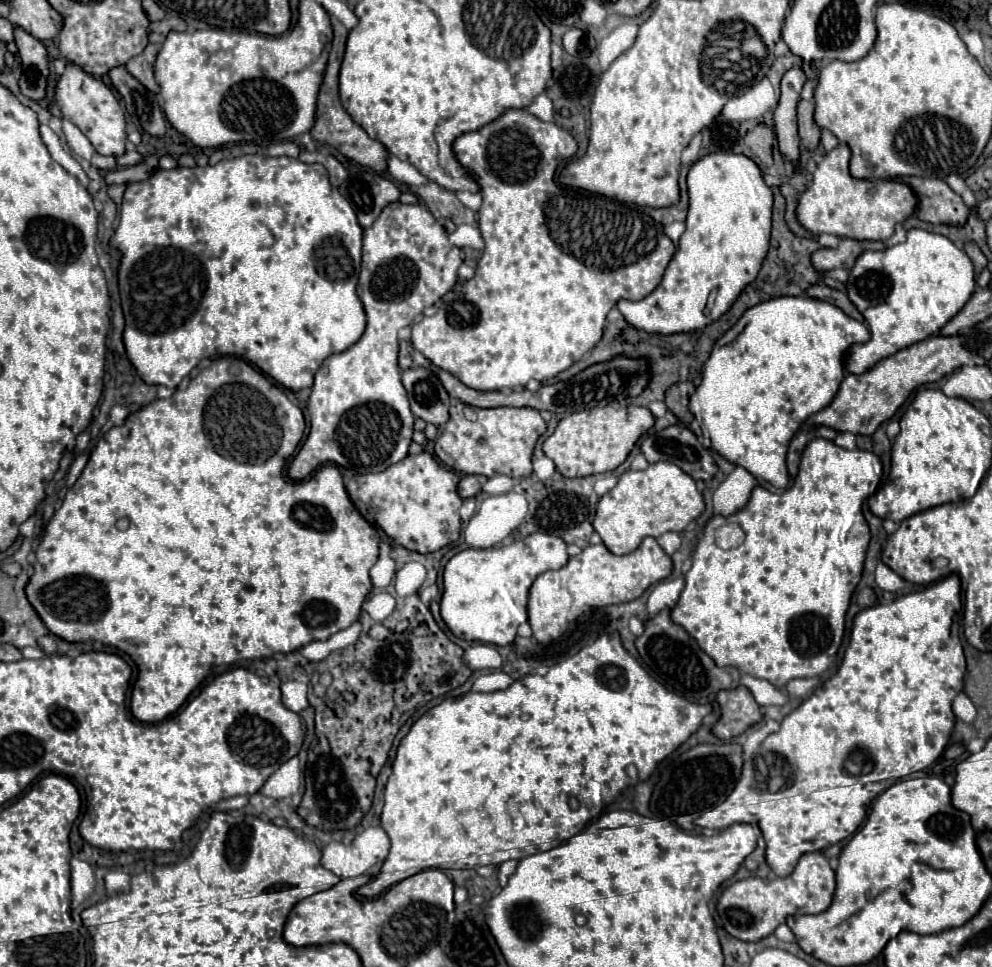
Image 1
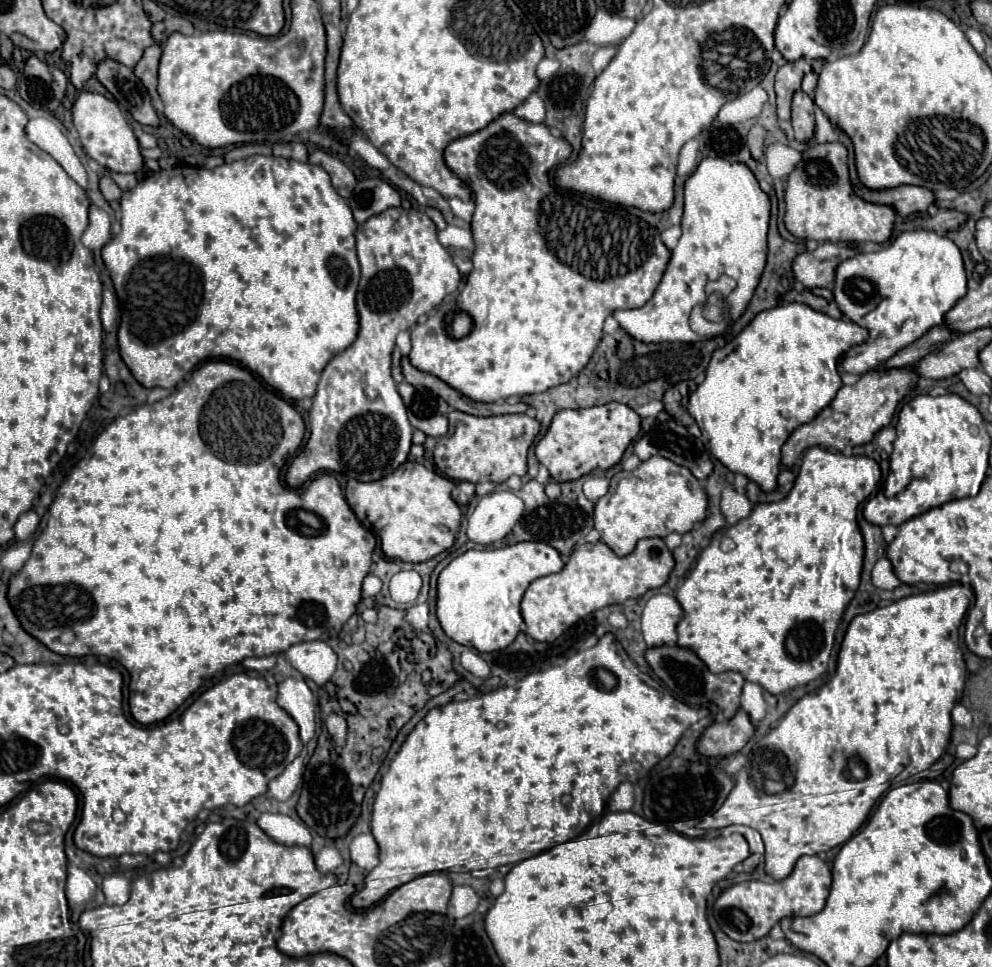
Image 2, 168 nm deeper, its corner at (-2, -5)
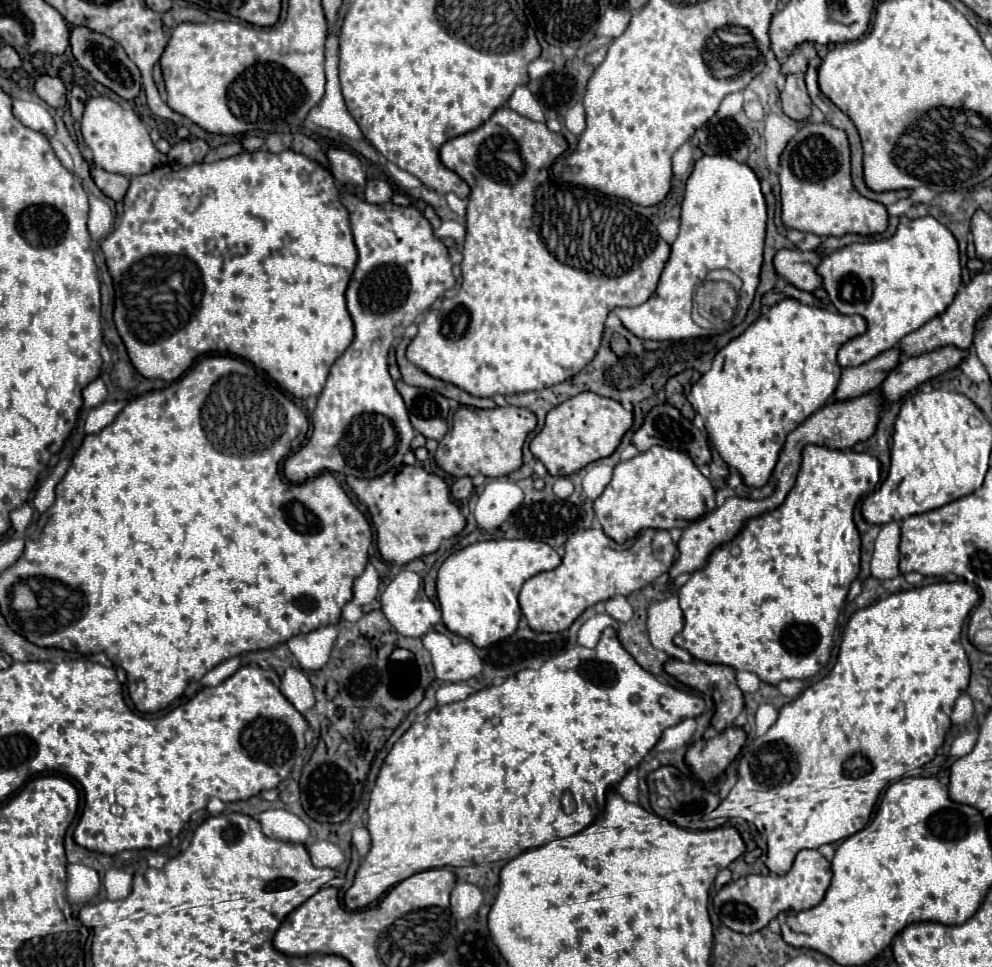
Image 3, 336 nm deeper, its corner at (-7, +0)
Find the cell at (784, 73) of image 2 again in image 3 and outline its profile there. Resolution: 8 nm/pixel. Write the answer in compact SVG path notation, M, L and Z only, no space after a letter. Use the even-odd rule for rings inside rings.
M796 46L794 48L794 52L788 56L788 60L782 64L782 72L784 74L794 74L794 72L804 72L806 70L806 64L808 64L808 60L806 60L806 56L802 54L802 50L800 50L800 46Z

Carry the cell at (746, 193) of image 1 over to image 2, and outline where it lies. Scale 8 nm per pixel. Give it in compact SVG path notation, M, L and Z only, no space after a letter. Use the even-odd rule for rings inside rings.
M703 159L695 173L685 181L685 213L683 213L683 235L677 243L677 247L671 253L671 261L665 269L665 275L655 291L655 295L639 309L625 309L615 311L613 317L619 321L619 325L637 341L645 343L695 343L703 337L693 333L689 327L689 315L695 305L705 303L705 285L707 281L715 281L721 275L729 275L737 281L737 287L725 297L729 305L729 313L733 321L741 317L745 311L749 299L753 297L753 291L759 283L759 277L765 267L765 255L767 255L767 227L769 227L769 213L771 201L767 193L759 187L755 175L751 169L743 163L729 163L727 159Z

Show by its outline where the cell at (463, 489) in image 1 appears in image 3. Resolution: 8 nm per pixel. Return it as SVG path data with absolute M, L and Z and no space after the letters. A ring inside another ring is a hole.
M458 478L452 488L450 488L450 494L454 500L464 500L464 498L470 498L474 492L474 486L472 486L472 480L470 478Z

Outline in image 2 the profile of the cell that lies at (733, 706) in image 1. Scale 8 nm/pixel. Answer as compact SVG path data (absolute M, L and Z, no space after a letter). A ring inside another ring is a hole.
M739 709L735 717L723 721L723 723L713 723L703 731L703 735L697 741L697 751L705 757L725 757L731 755L753 737L755 727L751 723L751 717L745 713L745 709Z

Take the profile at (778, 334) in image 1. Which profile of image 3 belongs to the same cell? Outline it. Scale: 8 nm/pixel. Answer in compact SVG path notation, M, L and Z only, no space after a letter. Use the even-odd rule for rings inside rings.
M784 298L714 356L712 368L692 386L688 400L704 416L708 438L720 458L740 472L746 486L760 488L768 482L786 436L832 398L842 372L836 364L836 352L844 342L862 332L866 332L866 320L862 316L844 316Z

